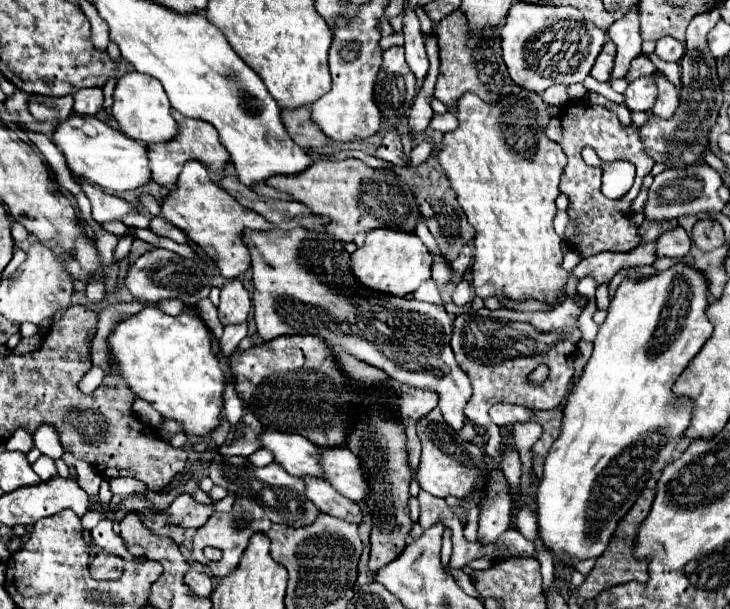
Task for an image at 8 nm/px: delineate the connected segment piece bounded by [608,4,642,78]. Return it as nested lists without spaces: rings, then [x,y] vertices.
[[[638,4],[632,6],[632,10],[628,10],[628,14],[624,18],[620,18],[618,22],[614,22],[608,28],[608,34],[610,34],[612,42],[618,46],[612,78],[624,78],[628,68],[630,68],[630,62],[636,56],[640,56],[642,38],[640,38],[640,30],[638,28],[640,28]]]

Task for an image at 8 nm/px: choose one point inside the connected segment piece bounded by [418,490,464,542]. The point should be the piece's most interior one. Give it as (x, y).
(432, 509)

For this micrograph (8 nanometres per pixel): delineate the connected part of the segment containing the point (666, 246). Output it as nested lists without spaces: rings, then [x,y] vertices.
[[[676,226],[674,230],[668,230],[664,232],[660,238],[658,238],[658,244],[656,244],[656,250],[658,250],[658,256],[670,256],[670,258],[680,258],[684,254],[688,254],[690,250],[690,236],[686,234],[686,230],[682,226]]]

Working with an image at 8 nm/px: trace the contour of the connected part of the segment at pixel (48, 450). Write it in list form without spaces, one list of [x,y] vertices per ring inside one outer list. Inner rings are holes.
[[[40,426],[40,430],[34,432],[34,446],[48,458],[52,460],[60,460],[64,450],[60,448],[60,442],[58,442],[58,436],[56,436],[56,430],[50,428],[50,426]]]

